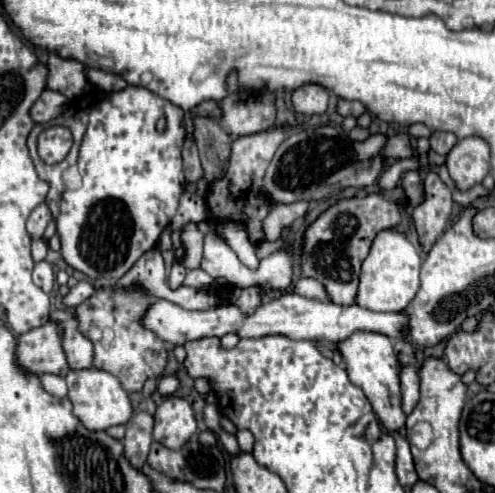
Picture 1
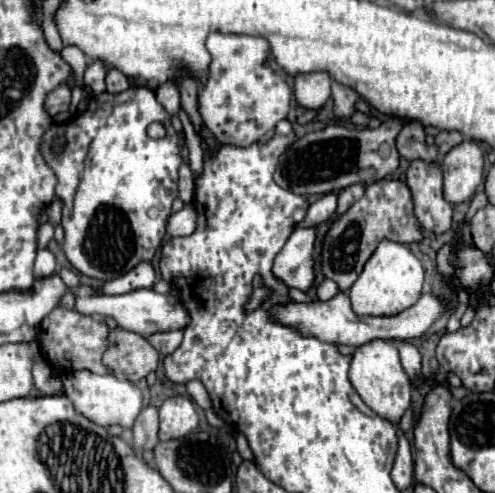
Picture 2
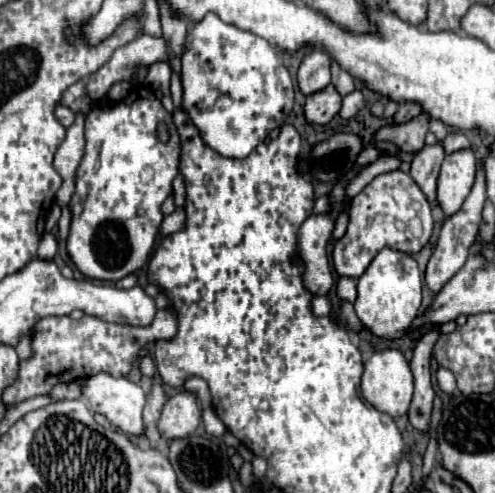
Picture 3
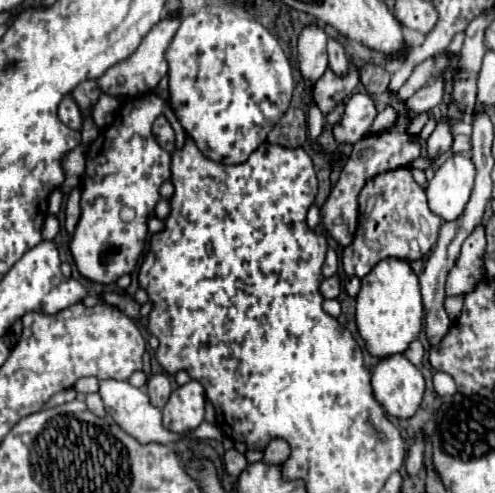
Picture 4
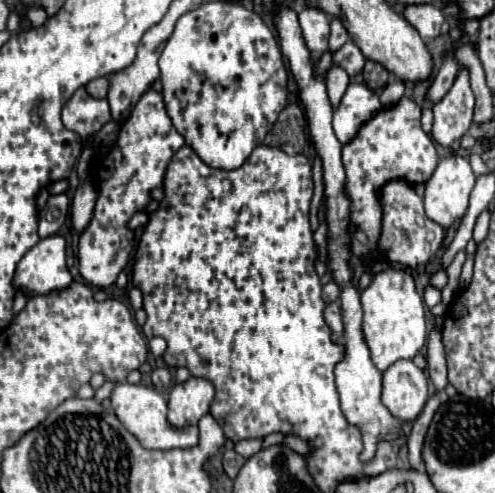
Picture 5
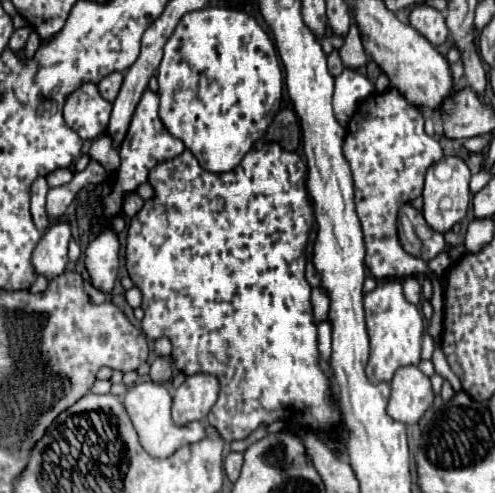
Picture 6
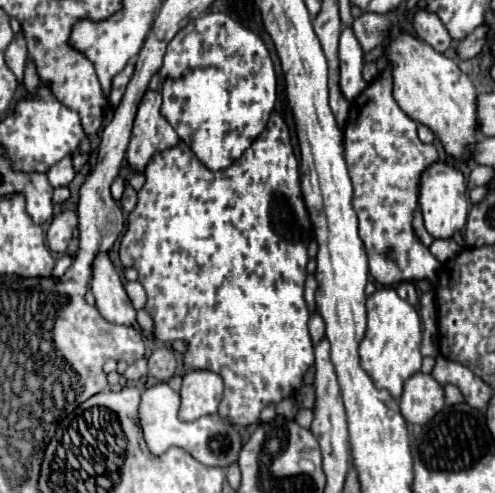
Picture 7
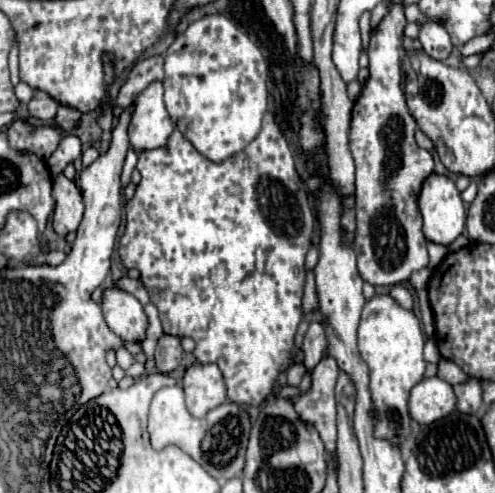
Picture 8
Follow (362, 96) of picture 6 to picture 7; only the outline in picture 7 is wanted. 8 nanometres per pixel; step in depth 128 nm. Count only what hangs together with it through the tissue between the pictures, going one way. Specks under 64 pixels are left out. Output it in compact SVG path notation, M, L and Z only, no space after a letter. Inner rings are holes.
M344 28L340 36L340 92L346 100L354 100L368 86L362 78L362 56L352 28Z

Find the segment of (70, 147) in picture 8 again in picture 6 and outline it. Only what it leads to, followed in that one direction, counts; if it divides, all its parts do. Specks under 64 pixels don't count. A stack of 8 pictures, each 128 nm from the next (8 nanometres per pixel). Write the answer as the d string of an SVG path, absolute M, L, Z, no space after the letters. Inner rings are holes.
M60 168L60 170L54 170L52 174L48 174L46 180L48 180L48 186L50 186L50 188L54 188L54 186L64 186L64 184L68 184L68 182L72 180L72 172L66 170L66 168Z

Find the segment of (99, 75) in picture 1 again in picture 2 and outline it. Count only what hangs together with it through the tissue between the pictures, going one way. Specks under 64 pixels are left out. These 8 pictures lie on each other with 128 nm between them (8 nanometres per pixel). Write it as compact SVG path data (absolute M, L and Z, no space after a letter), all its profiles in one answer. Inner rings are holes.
M108 70L106 74L106 90L108 92L124 92L128 88L126 78L118 70Z

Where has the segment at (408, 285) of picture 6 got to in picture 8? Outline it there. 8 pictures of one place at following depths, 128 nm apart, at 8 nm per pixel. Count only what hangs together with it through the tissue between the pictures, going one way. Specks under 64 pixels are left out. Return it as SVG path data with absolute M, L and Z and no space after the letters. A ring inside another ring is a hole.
M396 284L396 286L390 290L390 296L392 296L400 306L404 306L404 308L412 308L412 306L414 306L412 292L410 292L406 286L402 286L402 284Z

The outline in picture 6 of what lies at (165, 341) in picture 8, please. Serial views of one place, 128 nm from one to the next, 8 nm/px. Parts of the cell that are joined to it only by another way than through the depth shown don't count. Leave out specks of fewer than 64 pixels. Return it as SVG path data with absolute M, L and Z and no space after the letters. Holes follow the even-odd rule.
M158 356L158 358L152 362L150 378L152 378L152 382L158 382L158 384L168 382L168 380L172 378L172 366L170 366L170 362L168 362L166 358L160 358L160 356Z

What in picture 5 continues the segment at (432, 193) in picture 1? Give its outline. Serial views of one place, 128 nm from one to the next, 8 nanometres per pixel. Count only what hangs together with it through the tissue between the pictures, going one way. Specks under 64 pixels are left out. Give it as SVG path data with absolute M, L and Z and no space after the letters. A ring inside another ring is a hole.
M460 66L458 70L454 86L438 104L434 104L432 110L434 110L432 140L438 142L440 146L450 148L468 132L472 124L474 98L472 98L468 70L464 66Z

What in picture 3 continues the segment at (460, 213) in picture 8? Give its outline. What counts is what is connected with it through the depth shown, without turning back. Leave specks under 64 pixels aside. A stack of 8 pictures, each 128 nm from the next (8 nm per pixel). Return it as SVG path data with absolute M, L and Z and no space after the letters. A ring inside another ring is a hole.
M466 148L444 158L438 178L438 204L446 216L460 210L476 178L476 154Z

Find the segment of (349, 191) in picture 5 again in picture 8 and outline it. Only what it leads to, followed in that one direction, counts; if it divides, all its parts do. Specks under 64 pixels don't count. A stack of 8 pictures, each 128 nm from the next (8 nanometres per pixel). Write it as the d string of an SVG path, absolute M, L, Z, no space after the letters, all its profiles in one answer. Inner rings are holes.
M394 4L370 38L370 78L352 108L350 152L356 164L354 248L360 276L372 286L394 286L408 280L412 272L428 266L418 194L422 182L434 172L434 160L432 154L414 140L416 120L410 116L402 94L400 48L404 26L404 6Z

